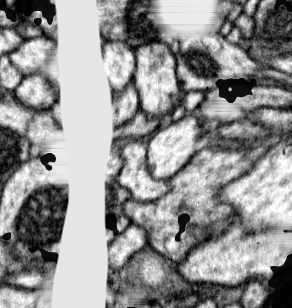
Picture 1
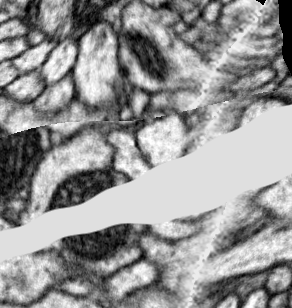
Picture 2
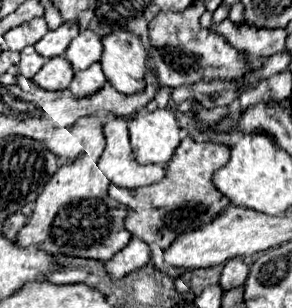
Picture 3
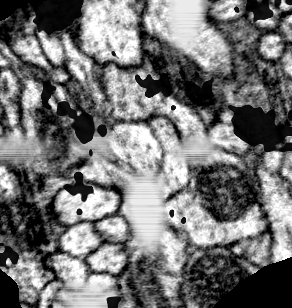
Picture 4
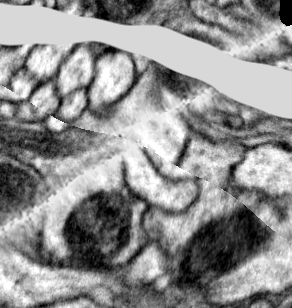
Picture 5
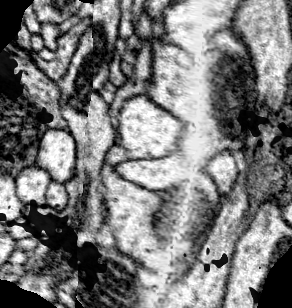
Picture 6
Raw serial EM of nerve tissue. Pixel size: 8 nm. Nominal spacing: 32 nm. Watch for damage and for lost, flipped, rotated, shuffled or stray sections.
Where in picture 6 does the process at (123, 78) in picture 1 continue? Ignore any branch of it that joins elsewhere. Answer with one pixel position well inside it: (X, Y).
(32, 184)

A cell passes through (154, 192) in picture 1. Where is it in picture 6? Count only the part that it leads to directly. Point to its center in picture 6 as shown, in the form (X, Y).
(154, 174)

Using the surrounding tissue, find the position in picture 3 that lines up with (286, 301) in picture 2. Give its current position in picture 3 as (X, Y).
(243, 293)

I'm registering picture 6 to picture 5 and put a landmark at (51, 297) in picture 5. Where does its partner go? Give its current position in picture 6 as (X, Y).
(222, 274)

